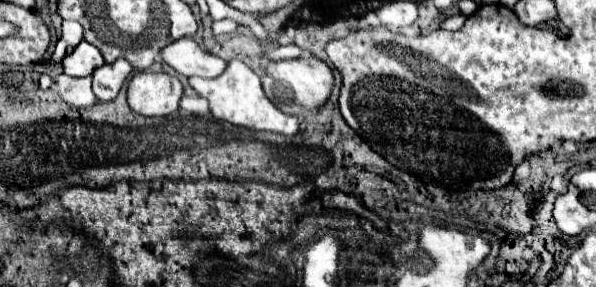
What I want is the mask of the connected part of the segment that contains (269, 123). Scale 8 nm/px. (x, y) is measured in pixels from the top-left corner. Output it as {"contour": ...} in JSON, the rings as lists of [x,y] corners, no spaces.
{"contour":[[[230,60],[226,70],[222,72],[222,76],[218,76],[218,78],[190,76],[188,82],[194,88],[194,92],[198,92],[202,98],[206,98],[210,102],[212,116],[222,122],[234,124],[238,128],[248,128],[248,130],[258,130],[258,132],[266,130],[266,132],[276,132],[276,134],[284,134],[284,136],[294,136],[300,130],[298,118],[280,112],[266,98],[266,94],[262,90],[262,82],[256,76],[256,72],[240,60]]]}

